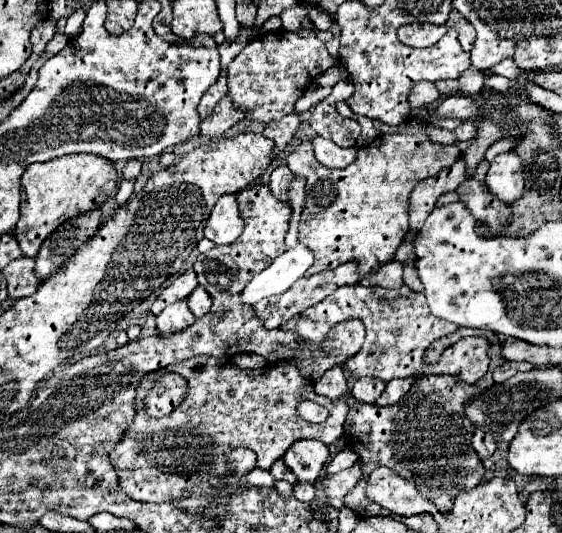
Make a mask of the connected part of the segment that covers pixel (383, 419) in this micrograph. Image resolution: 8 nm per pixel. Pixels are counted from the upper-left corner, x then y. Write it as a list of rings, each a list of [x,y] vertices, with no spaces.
[[[492,334],[494,350],[490,352],[490,368],[484,378],[476,384],[462,382],[458,376],[444,374],[418,374],[414,376],[412,390],[388,408],[378,408],[376,404],[362,404],[352,398],[352,394],[344,392],[344,368],[334,366],[326,370],[314,384],[316,394],[322,394],[330,400],[346,398],[350,406],[346,422],[344,422],[344,438],[348,448],[360,456],[362,468],[370,474],[376,466],[390,466],[398,474],[408,480],[414,480],[424,498],[432,500],[438,510],[444,514],[452,508],[456,494],[462,488],[474,488],[484,478],[484,466],[470,446],[470,438],[474,436],[474,426],[462,416],[462,406],[474,396],[480,394],[486,386],[492,386],[492,370],[498,368],[504,360],[498,356],[500,342],[496,334]]]

